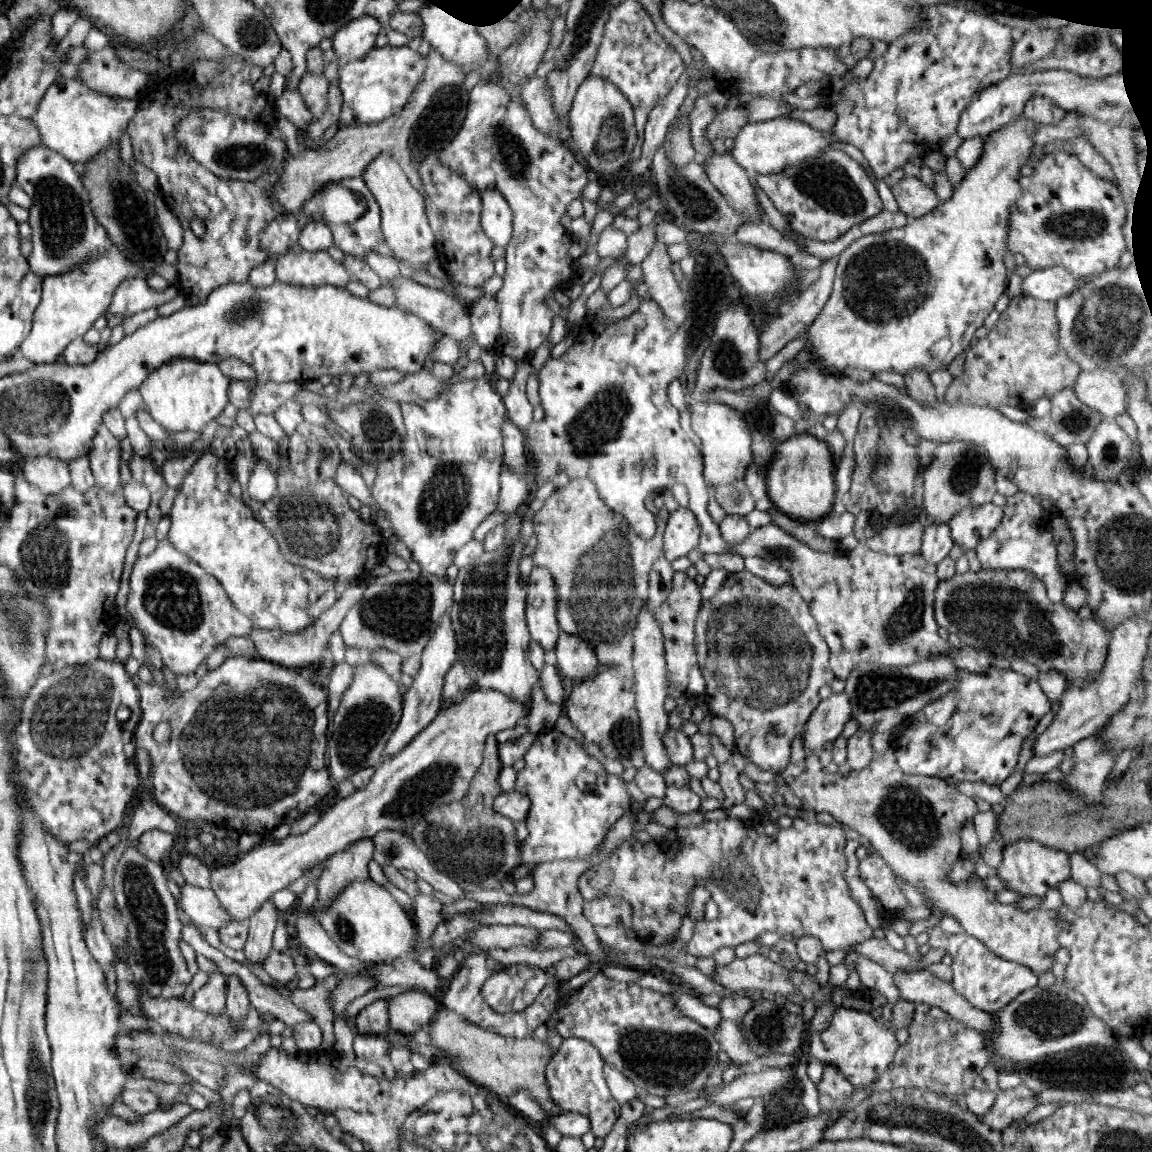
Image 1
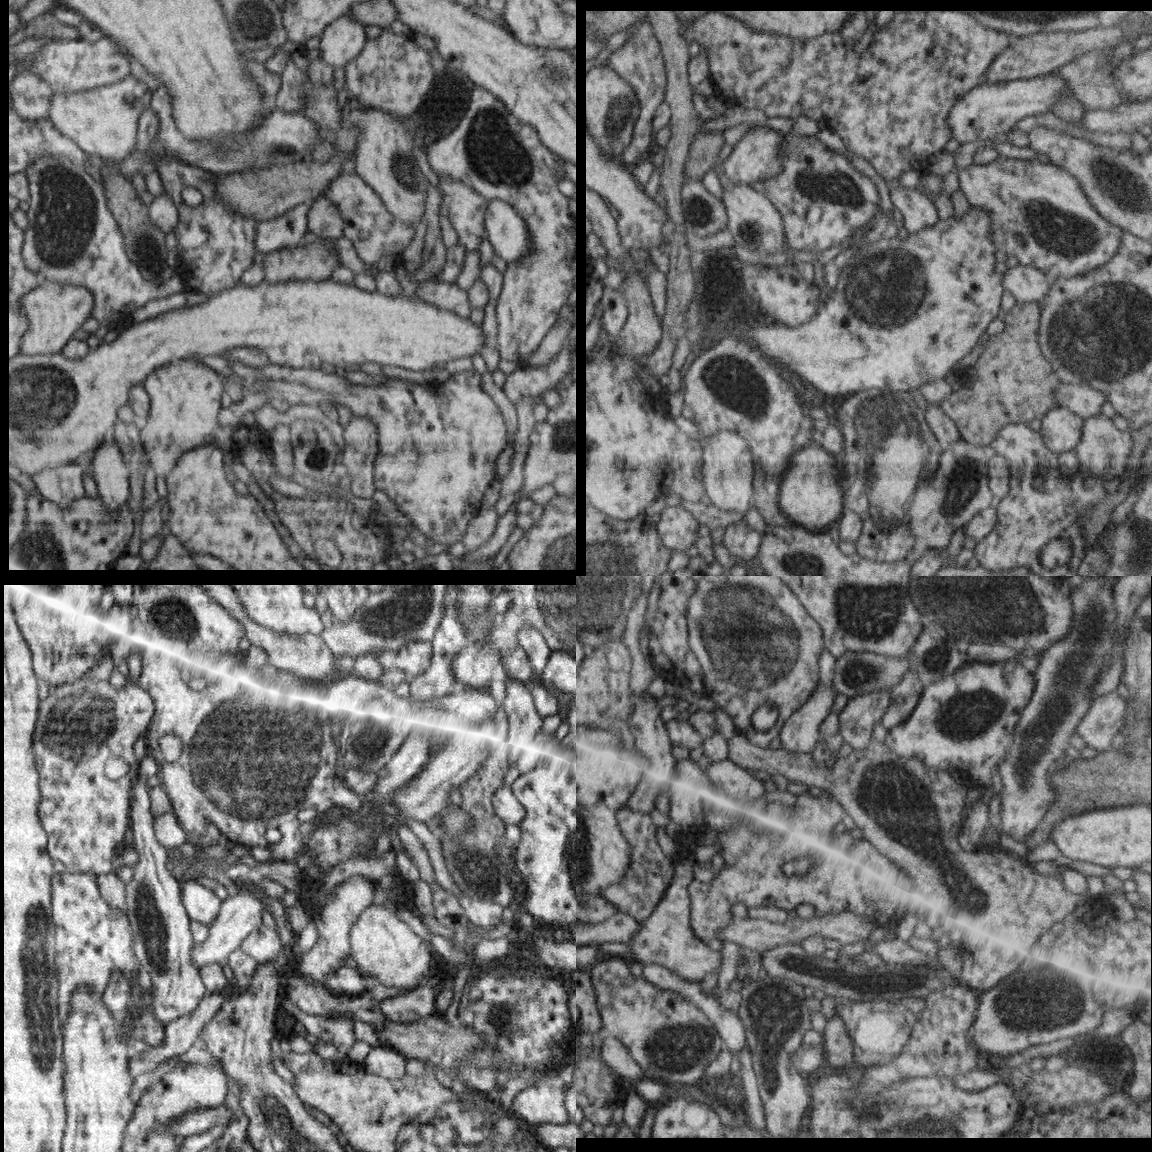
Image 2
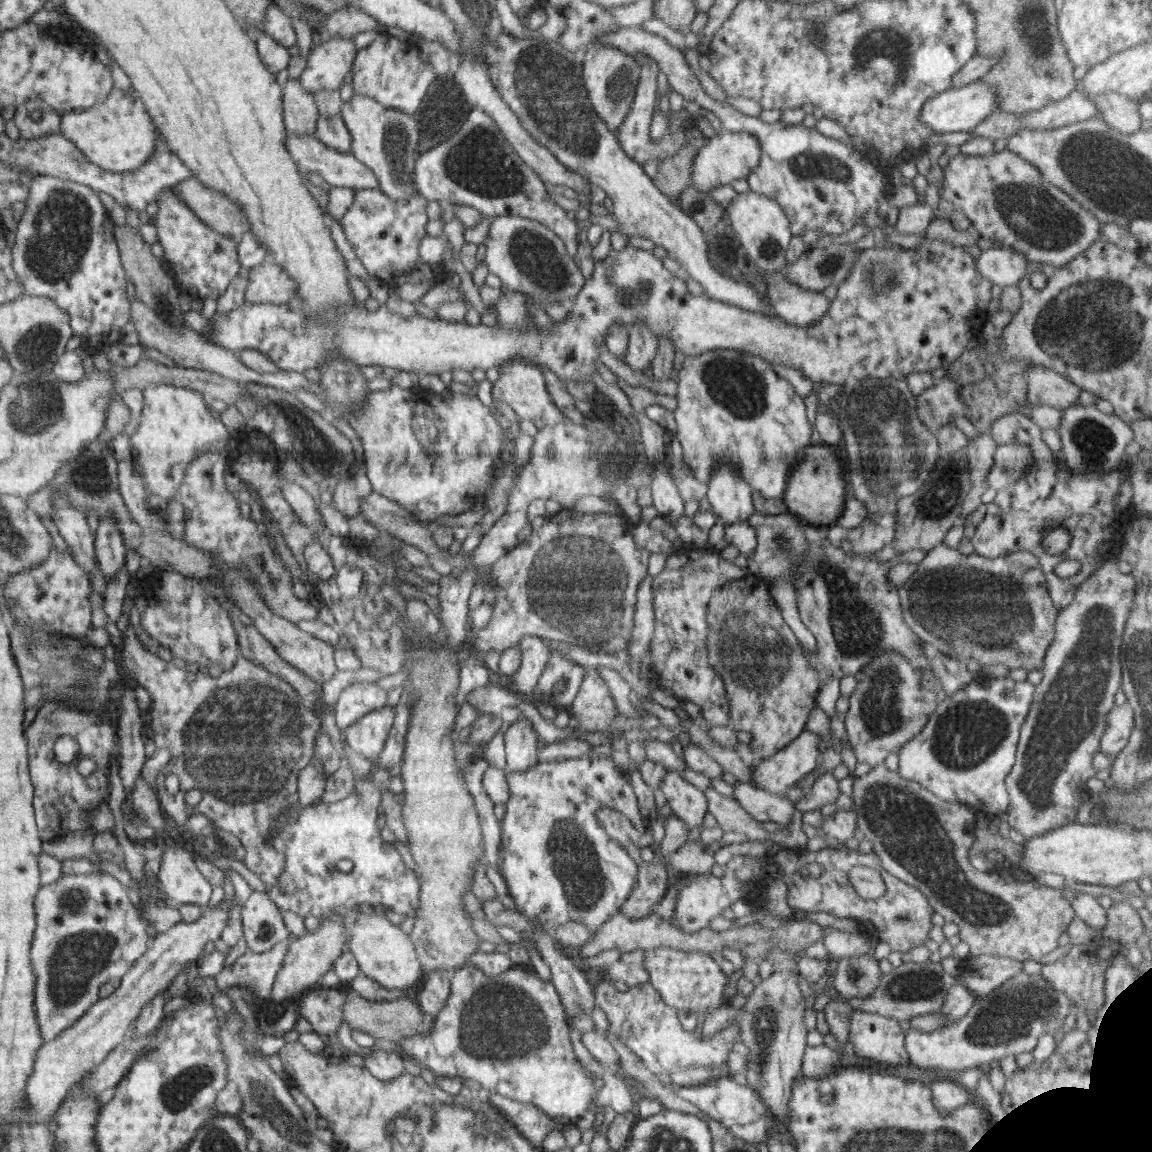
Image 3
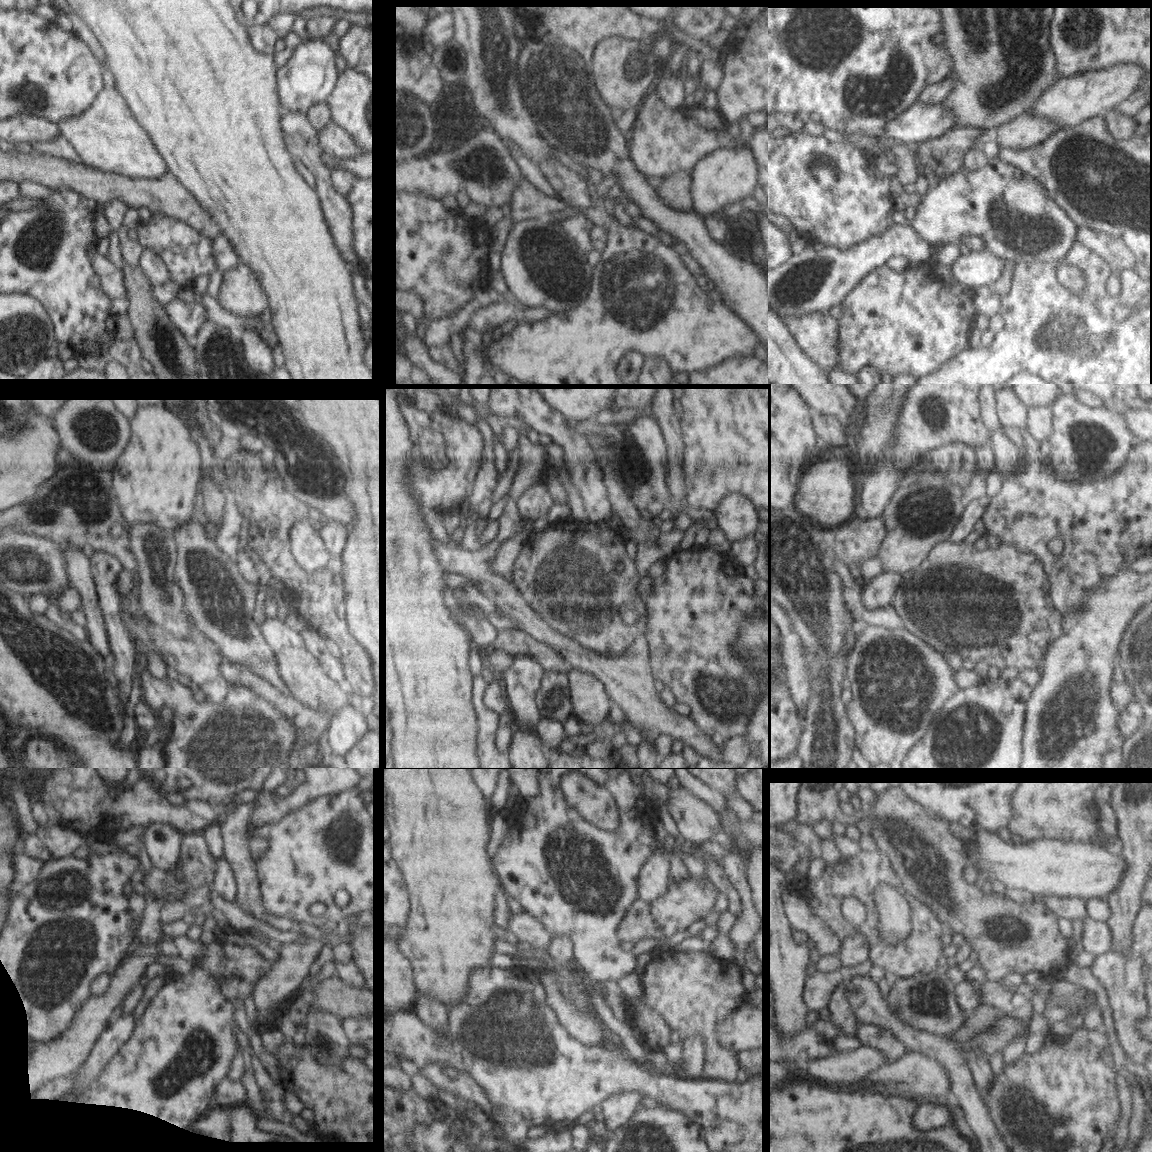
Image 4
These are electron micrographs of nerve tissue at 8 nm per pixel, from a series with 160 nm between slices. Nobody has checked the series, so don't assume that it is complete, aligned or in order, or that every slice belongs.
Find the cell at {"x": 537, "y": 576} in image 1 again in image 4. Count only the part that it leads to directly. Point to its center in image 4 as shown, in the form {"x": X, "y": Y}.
{"x": 523, "y": 681}

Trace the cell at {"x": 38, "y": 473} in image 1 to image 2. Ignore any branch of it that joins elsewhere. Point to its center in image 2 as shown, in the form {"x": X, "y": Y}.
{"x": 64, "y": 485}

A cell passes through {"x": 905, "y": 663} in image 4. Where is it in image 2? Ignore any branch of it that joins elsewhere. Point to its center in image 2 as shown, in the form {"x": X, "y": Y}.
{"x": 862, "y": 713}

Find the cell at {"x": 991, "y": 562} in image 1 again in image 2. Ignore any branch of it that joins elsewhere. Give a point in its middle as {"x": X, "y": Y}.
{"x": 1042, "y": 506}

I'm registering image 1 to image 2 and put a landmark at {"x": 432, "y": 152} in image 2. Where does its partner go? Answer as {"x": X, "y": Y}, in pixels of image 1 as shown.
{"x": 430, "y": 161}

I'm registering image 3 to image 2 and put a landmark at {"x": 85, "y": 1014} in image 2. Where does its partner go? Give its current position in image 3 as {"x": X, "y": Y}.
{"x": 75, "y": 1003}

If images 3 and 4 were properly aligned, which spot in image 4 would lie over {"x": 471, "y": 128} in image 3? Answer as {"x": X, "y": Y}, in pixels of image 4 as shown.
{"x": 483, "y": 134}

